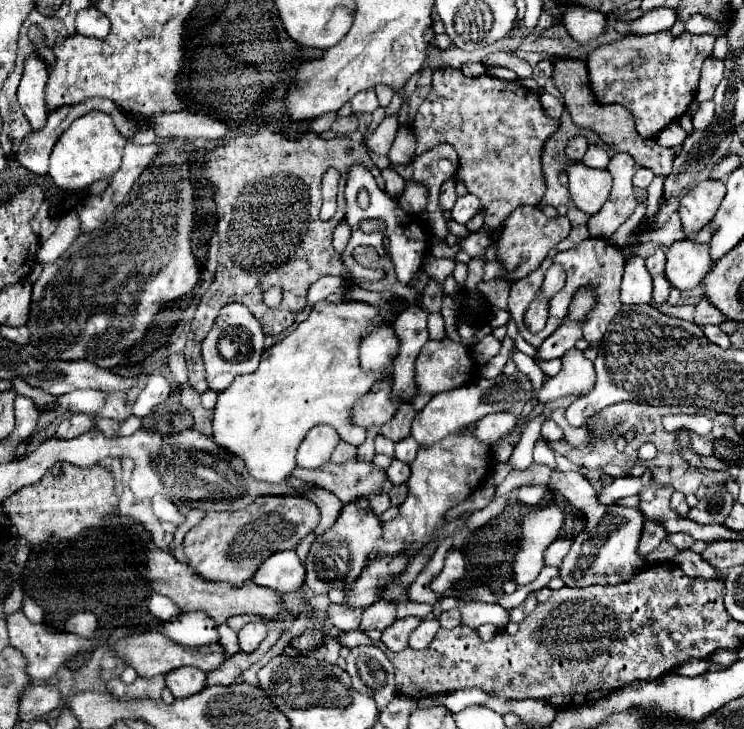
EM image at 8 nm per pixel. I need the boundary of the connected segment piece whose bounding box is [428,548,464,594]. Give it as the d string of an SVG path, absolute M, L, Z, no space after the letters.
M452 548L452 550L448 550L448 554L446 554L444 570L442 570L438 576L434 576L428 586L430 586L436 594L440 594L440 592L444 592L446 588L450 588L456 580L460 580L462 574L464 574L464 558L462 558L460 550L454 550L454 548Z

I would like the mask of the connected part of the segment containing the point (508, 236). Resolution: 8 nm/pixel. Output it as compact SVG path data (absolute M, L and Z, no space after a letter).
M530 206L516 208L508 216L504 230L500 232L494 260L500 262L508 274L512 274L510 282L522 280L542 264L542 260L546 258L550 248L556 246L558 242L562 242L570 234L570 230L572 230L572 226L570 226L570 220L566 216L546 218L540 208L530 208Z

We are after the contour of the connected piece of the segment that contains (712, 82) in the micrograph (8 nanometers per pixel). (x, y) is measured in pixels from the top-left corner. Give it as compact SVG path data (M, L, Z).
M708 58L708 60L704 62L704 66L702 66L702 76L700 76L700 86L698 86L698 96L696 96L698 102L712 100L714 90L716 90L716 86L718 86L720 80L722 80L722 74L724 74L724 60Z

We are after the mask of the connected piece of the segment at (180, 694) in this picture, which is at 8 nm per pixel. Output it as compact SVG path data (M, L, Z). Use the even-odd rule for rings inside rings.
M176 668L166 674L166 688L174 698L188 698L206 688L206 674L198 668Z

